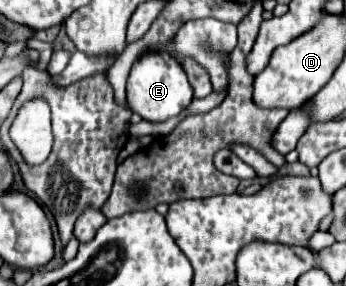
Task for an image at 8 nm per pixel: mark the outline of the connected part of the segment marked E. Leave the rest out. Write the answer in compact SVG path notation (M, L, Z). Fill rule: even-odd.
M146 52L134 62L130 70L126 98L132 112L136 112L140 118L148 122L164 122L172 116L178 116L192 102L192 90L186 72L170 54L166 56L164 52Z

